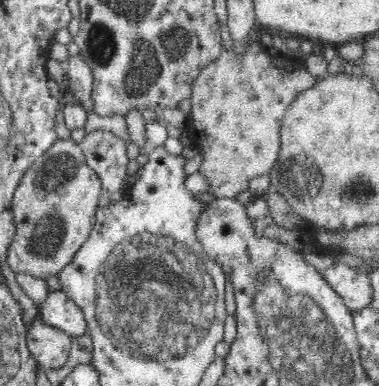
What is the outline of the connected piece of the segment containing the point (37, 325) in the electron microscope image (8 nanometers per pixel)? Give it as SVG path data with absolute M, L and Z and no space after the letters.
M39 314L28 328L26 340L30 354L44 370L61 368L69 359L72 338L58 328L43 323Z

